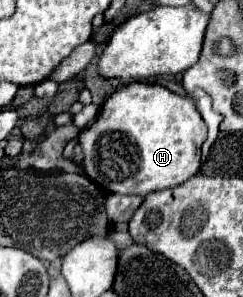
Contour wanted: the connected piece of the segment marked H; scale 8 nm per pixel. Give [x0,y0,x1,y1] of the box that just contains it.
[79,82,205,196]

